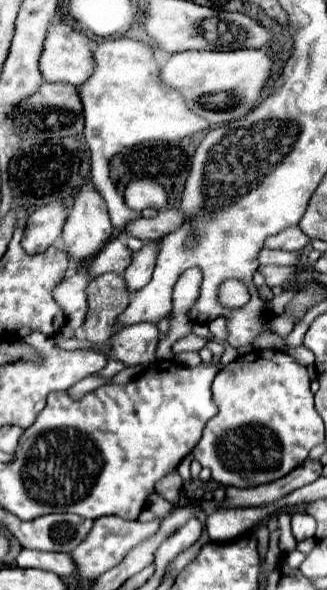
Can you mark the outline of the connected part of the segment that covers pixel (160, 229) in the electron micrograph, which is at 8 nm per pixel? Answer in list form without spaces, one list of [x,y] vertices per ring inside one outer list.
[[[168,208],[168,210],[160,210],[156,218],[136,218],[130,220],[124,230],[120,232],[120,236],[134,236],[140,240],[156,240],[166,236],[168,232],[172,232],[172,228],[180,226],[180,212],[176,208]]]

